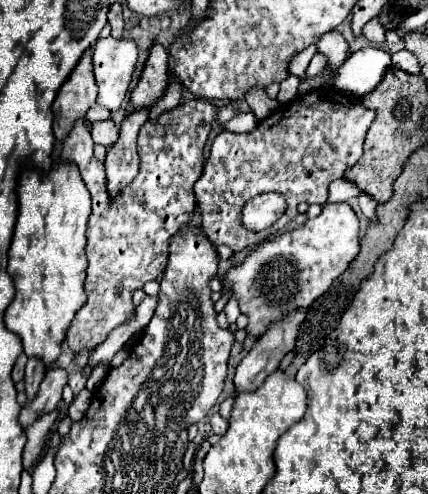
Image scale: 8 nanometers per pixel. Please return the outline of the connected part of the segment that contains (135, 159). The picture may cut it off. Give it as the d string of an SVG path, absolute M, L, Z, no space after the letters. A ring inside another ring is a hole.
M148 109L130 113L122 121L120 139L106 153L106 177L108 177L108 191L112 197L116 197L118 191L138 175L140 157L136 151L136 139L146 119Z

